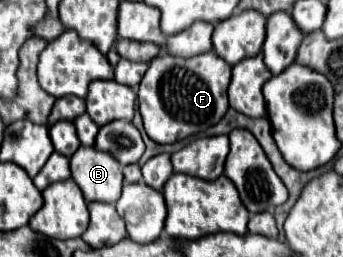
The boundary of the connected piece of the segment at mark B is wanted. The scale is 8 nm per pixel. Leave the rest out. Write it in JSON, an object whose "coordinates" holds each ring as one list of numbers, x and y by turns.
{"coordinates":[[79,147,71,157,71,177,83,191,85,201,115,203,121,197,121,163,95,147]]}

